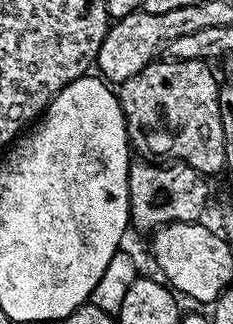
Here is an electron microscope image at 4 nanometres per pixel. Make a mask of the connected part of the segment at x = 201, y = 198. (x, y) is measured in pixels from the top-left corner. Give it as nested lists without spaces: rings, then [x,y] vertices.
[[[139,158],[132,163],[129,174],[130,227],[139,232],[154,233],[164,224],[195,222],[207,208],[208,177],[182,162],[148,162]]]

